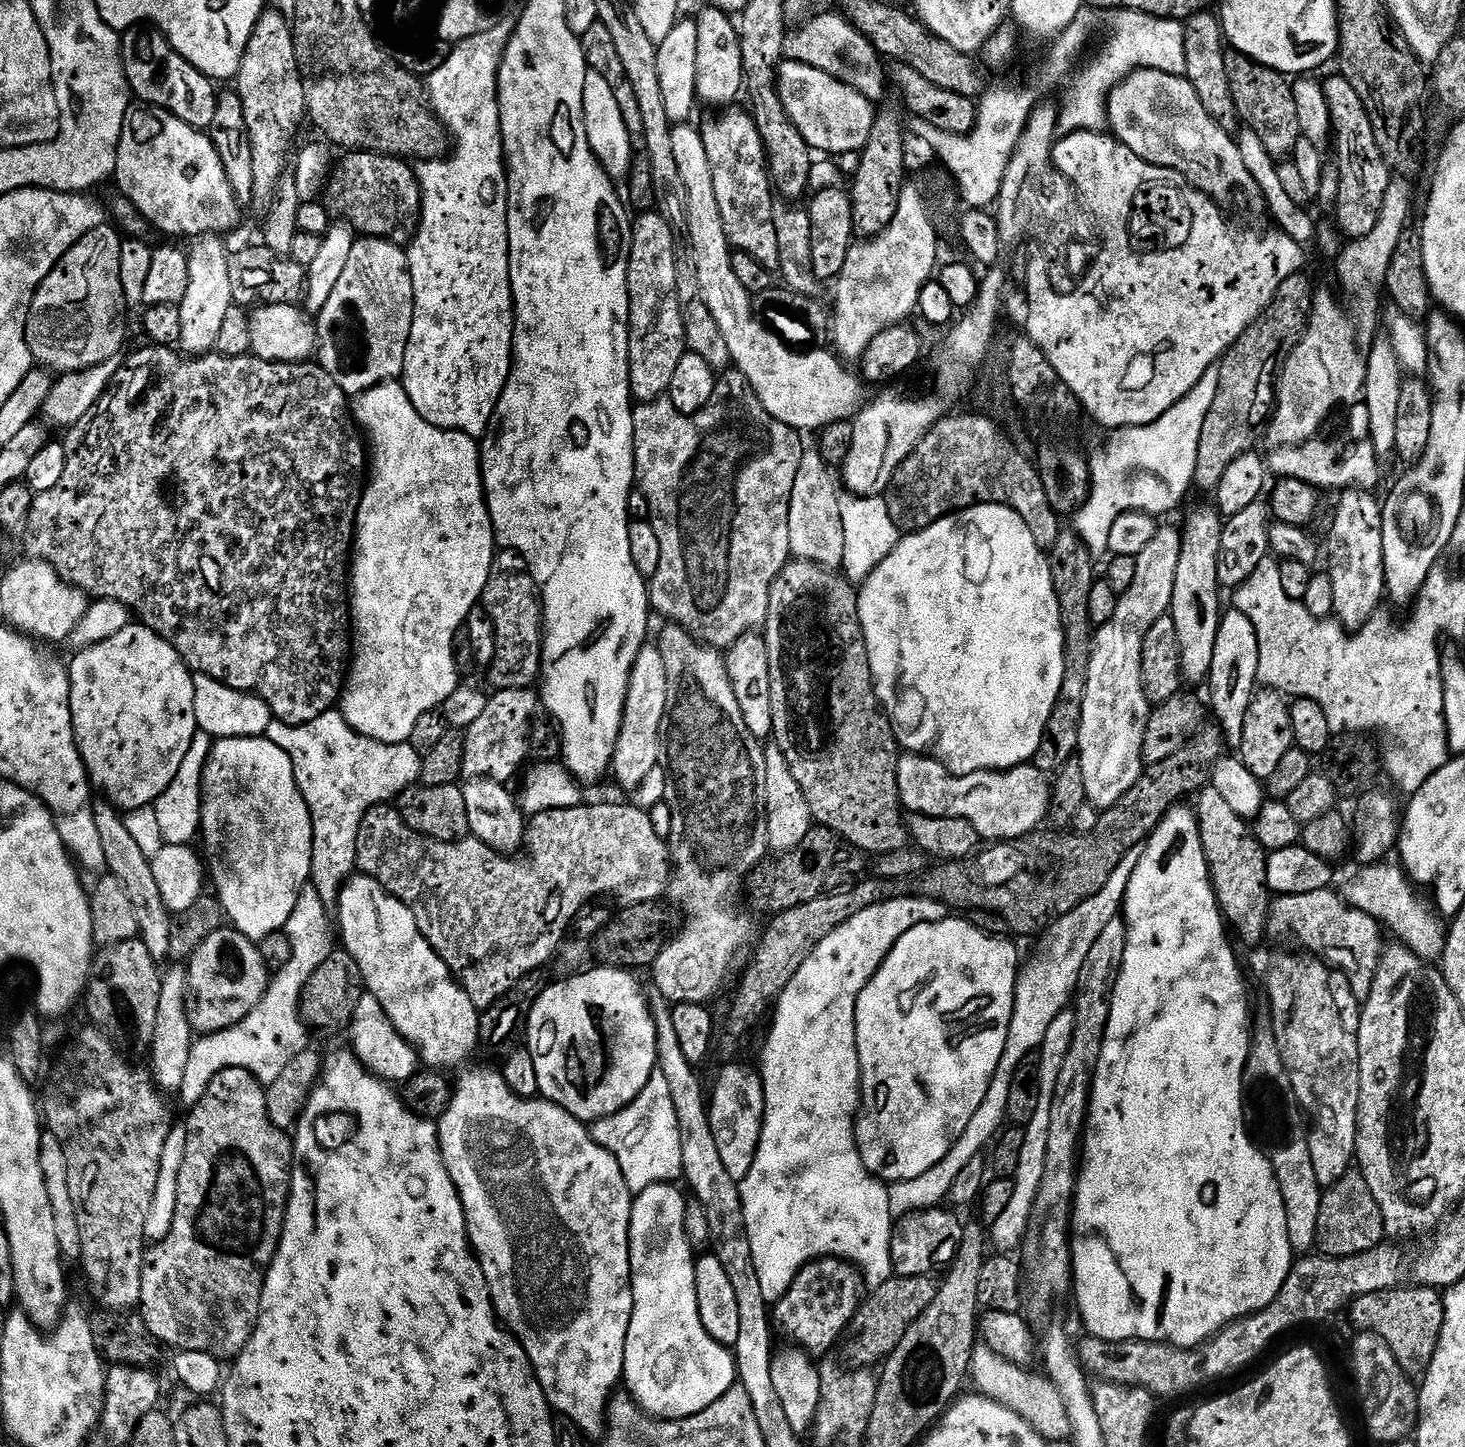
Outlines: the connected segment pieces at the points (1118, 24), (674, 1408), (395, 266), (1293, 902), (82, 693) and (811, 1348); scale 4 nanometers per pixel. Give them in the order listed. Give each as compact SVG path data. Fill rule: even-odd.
M1121 9L1113 16L1114 24L1108 42L1093 58L1084 70L1079 71L1066 94L1064 106L1059 109L1055 129L1057 137L1068 136L1073 132L1102 132L1107 129L1108 95L1120 81L1132 71L1141 68L1152 68L1156 72L1168 73L1171 76L1184 75L1186 56L1184 48L1184 27L1181 21L1171 17L1152 16L1142 11Z
M658 1183L649 1186L633 1199L631 1230L628 1235L631 1258L634 1310L627 1331L626 1350L622 1357L623 1383L642 1411L659 1420L695 1417L705 1411L738 1380L736 1357L725 1345L714 1342L702 1326L698 1314L696 1256L688 1238L686 1200L676 1186Z
M360 238L357 239L356 244L350 250L350 258L346 262L346 267L342 269L342 274L338 277L338 283L334 285L334 290L330 290L330 298L326 298L326 306L322 306L322 310L315 317L315 325L317 330L317 349L318 349L318 363L320 367L325 368L331 376L336 372L342 372L340 366L338 366L338 348L346 346L346 352L350 346L356 346L356 358L360 352L366 352L370 354L372 350L374 352L382 352L382 362L378 362L382 366L382 374L389 382L395 381L397 377L404 371L404 359L406 358L406 346L408 345L408 339L410 338L410 326L414 322L414 286L412 285L412 279L408 273L408 254L407 251L399 243L391 240L378 240L375 238ZM342 324L350 324L350 334L342 334Z
M1327 887L1308 894L1277 895L1269 903L1266 934L1269 939L1295 936L1305 951L1343 972L1348 980L1356 980L1356 988L1364 992L1374 982L1386 940L1380 937L1382 928L1373 915L1349 906L1332 891Z
M110 637L77 651L72 657L72 665L67 665L69 682L68 708L73 716L73 732L76 735L77 750L87 768L88 778L98 789L101 788L108 797L107 803L123 810L143 810L148 805L155 805L157 798L168 789L174 775L174 765L184 756L192 741L198 736L198 732L174 732L174 724L168 724L168 662L176 652L176 648L168 640L148 638L150 640L124 640L125 638Z
M825 1258L814 1260L810 1264L805 1264L793 1280L786 1294L774 1304L770 1316L774 1321L775 1331L785 1332L789 1336L791 1343L795 1347L805 1351L812 1358L824 1356L836 1344L836 1339L843 1337L848 1331L848 1326L856 1317L862 1303L862 1273L855 1264L850 1264L846 1260L835 1258Z

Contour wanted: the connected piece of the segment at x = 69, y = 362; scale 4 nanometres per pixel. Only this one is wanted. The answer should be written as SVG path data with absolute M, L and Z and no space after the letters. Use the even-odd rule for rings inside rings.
M100 225L76 240L74 246L53 265L50 274L36 288L29 301L23 323L24 341L33 361L55 375L85 371L106 360L115 359L126 342L128 326L124 318L130 312L130 306L122 291L121 246L124 240L115 227L109 226Z

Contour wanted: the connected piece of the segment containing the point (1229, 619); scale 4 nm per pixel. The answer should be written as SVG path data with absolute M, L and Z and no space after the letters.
M1230 608L1223 613L1206 688L1208 688L1210 708L1215 716L1213 719L1224 733L1225 745L1232 750L1238 750L1244 741L1246 711L1255 699L1258 686L1257 672L1261 643L1251 620L1242 612Z

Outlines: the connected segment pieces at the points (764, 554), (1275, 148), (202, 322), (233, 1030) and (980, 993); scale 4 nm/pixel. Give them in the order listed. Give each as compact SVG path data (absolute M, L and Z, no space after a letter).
M774 421L771 426L772 440L776 440L776 452L770 452L768 456L757 460L755 466L749 465L745 476L740 478L740 508L736 518L736 530L734 530L734 548L732 548L732 578L730 578L730 590L726 596L726 604L722 604L712 616L708 618L696 618L696 610L690 610L688 598L680 596L680 580L686 580L684 574L684 554L682 554L682 540L680 536L655 536L655 543L660 547L660 561L656 564L656 573L650 576L650 608L653 613L665 616L668 622L679 626L693 638L705 646L715 646L724 650L736 643L736 632L751 632L759 629L768 619L768 607L770 606L770 590L774 578L786 567L792 551L790 550L790 498L794 490L794 474L798 474L800 463L806 451L806 445L800 441L801 433L786 425L784 432L776 432L783 426L780 421Z
M1235 50L1225 55L1225 66L1229 89L1232 92L1232 103L1238 116L1244 119L1243 123L1247 127L1258 134L1262 144L1273 158L1287 157L1302 137L1289 77Z
M207 232L204 235L191 237L190 246L188 245L186 250L188 257L187 288L184 301L178 306L180 309L180 338L178 344L179 347L184 347L185 350L183 349L183 351L192 358L211 353L215 349L222 321L226 318L226 310L234 307L228 273L230 250L226 248L223 240L225 239L219 233Z
M309 882L299 894L298 902L282 933L288 940L290 956L282 968L271 975L262 1002L258 1002L258 1006L254 1006L254 1010L250 1010L242 1022L195 1039L184 1079L189 1080L193 1086L200 1084L200 1088L206 1090L222 1070L241 1068L267 1086L274 1082L286 1066L290 1066L290 1062L294 1062L294 1058L298 1058L298 1054L309 1051L310 1029L300 1018L300 998L306 982L338 946L334 922L332 918L330 920L328 912L328 906L322 902L317 888Z
M945 918L933 924L919 924L914 930L906 930L902 938L890 950L882 966L870 978L868 985L856 1003L856 1045L860 1059L860 1087L862 1089L862 1107L858 1113L858 1132L856 1145L862 1162L870 1175L881 1182L916 1179L926 1170L938 1166L946 1154L956 1145L957 1138L970 1126L978 1107L985 1100L989 1084L998 1070L1002 1052L1006 1050L1006 1038L1010 1034L1010 1022L1015 1012L1016 990L1018 987L1018 969L1021 967L1020 952L1008 940L999 940L996 936L987 936L980 928L975 928L968 920Z

